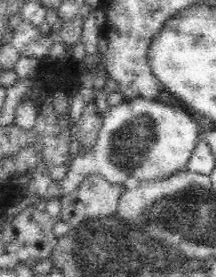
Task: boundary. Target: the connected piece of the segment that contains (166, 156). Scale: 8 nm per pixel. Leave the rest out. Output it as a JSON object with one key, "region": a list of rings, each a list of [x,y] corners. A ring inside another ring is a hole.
{"region":[[[139,97],[129,102],[127,106],[131,116],[121,124],[117,124],[117,120],[113,120],[111,124],[111,109],[109,109],[103,128],[99,129],[96,147],[89,156],[75,157],[65,176],[57,184],[32,178],[28,194],[41,193],[44,198],[69,192],[79,184],[83,174],[87,172],[100,172],[110,182],[121,184],[130,177],[149,180],[152,177],[164,178],[177,172],[178,169],[183,169],[199,140],[197,121],[191,118],[183,106],[169,106],[154,99]]]}

